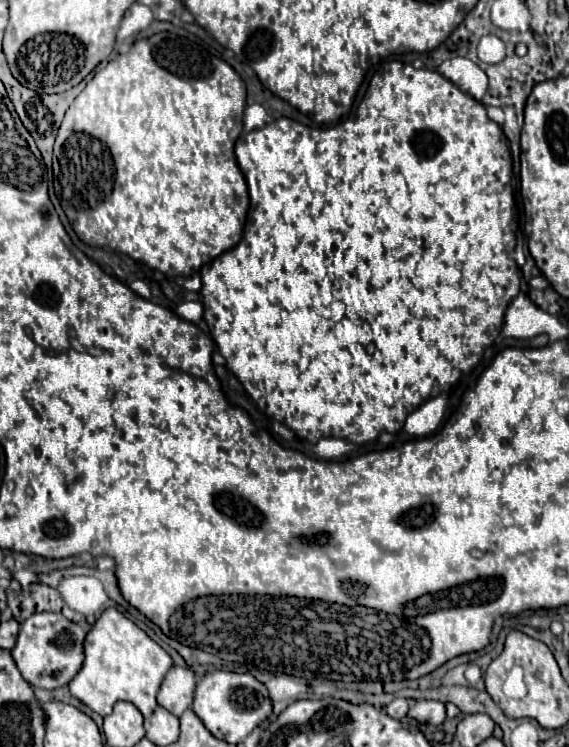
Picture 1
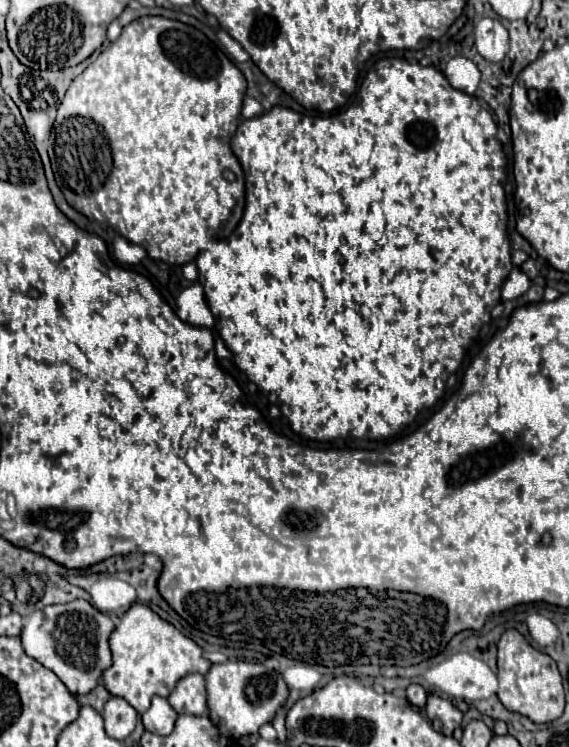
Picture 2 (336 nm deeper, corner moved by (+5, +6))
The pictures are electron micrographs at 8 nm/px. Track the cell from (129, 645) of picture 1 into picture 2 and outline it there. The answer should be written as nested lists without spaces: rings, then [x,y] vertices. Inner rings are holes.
[[[134,604],[120,616],[120,624],[110,636],[110,650],[114,664],[102,676],[104,686],[110,690],[110,694],[132,704],[138,714],[144,714],[150,708],[152,696],[170,696],[180,678],[194,672],[206,674],[212,666],[194,640],[184,636],[170,622],[162,620],[146,604]]]

